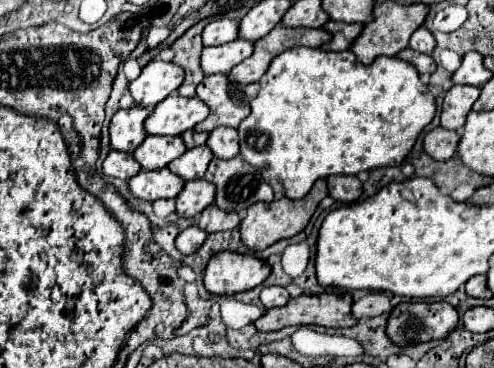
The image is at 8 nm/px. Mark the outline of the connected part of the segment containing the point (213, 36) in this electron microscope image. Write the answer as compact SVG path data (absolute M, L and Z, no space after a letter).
M216 19L206 25L202 31L204 45L224 45L238 37L238 21L232 19Z

